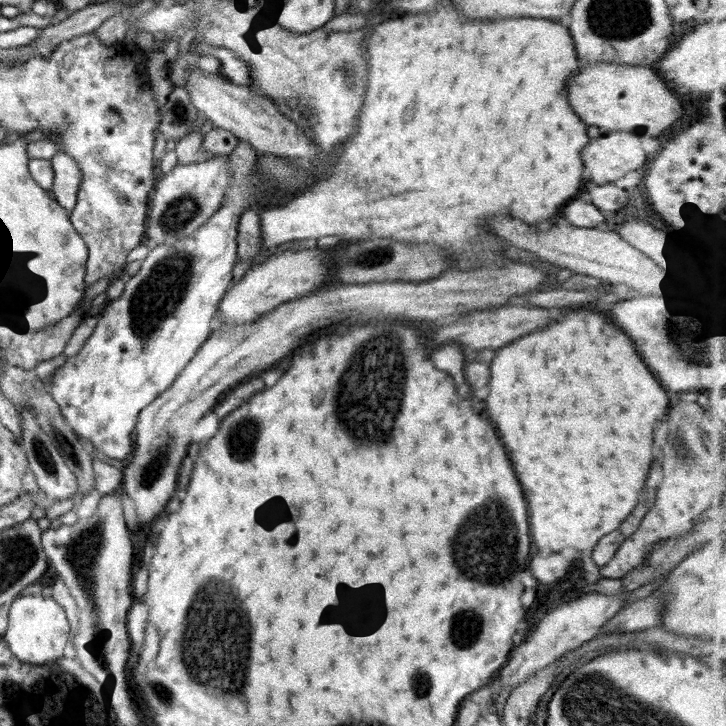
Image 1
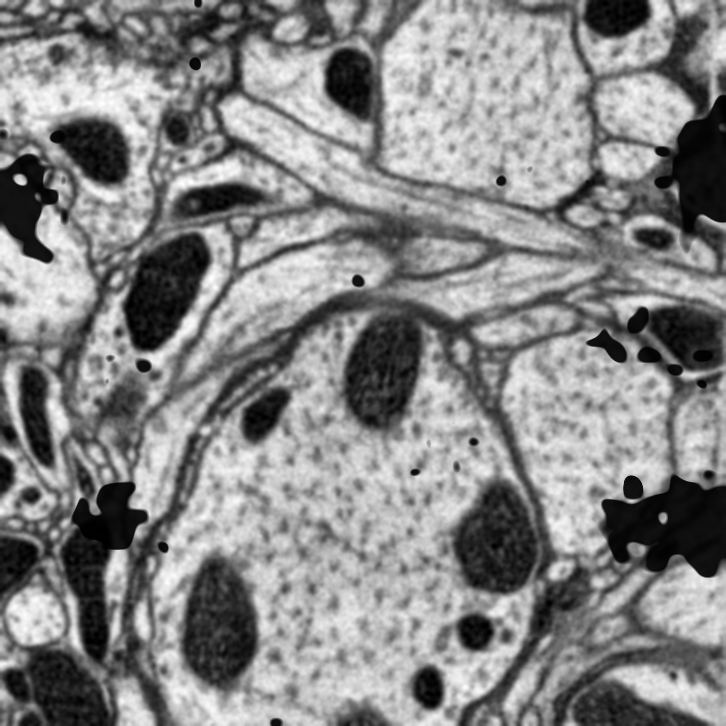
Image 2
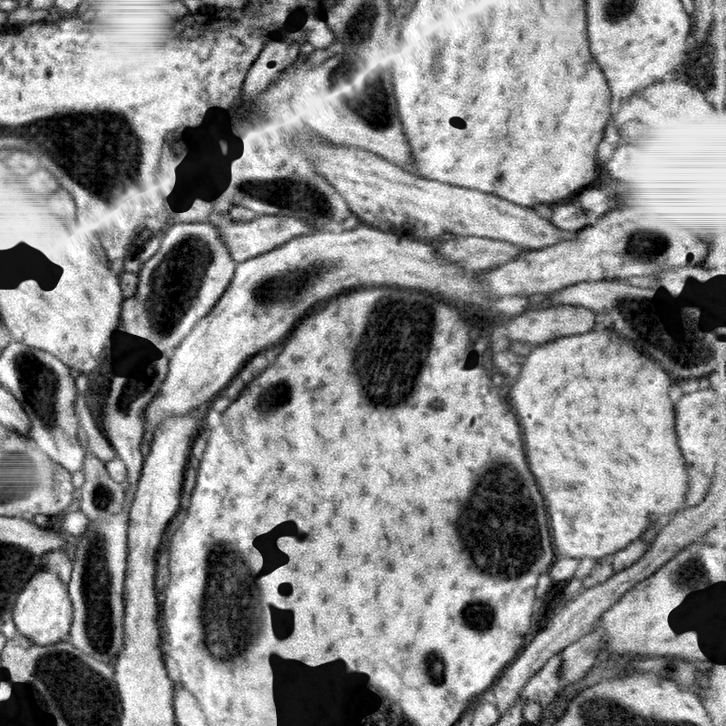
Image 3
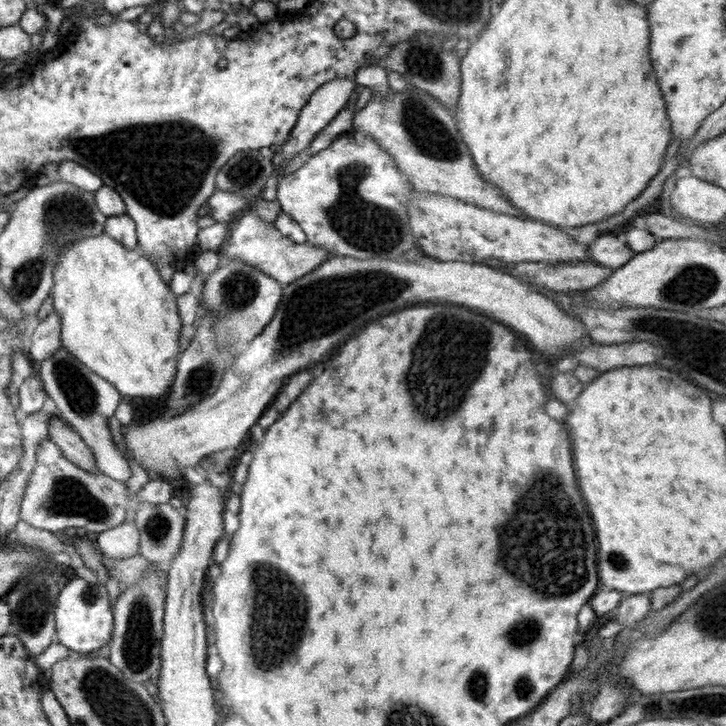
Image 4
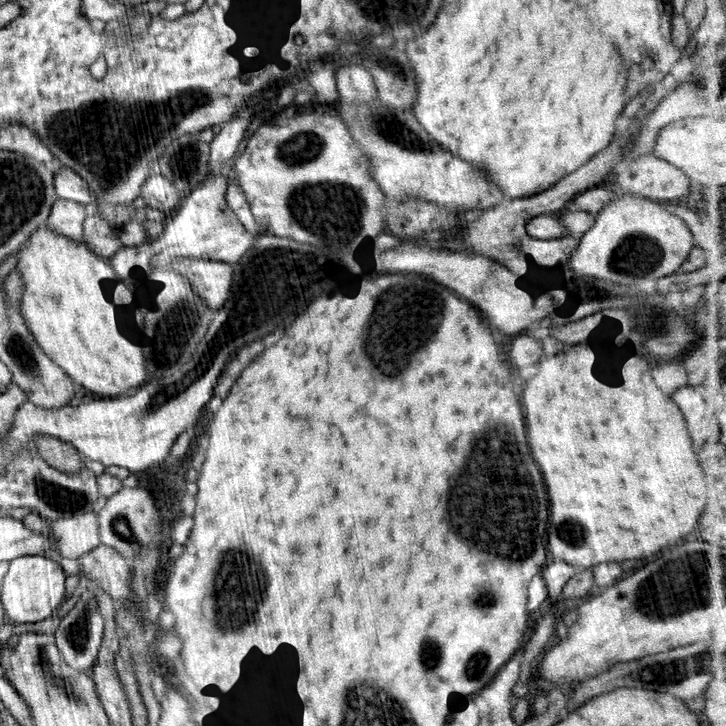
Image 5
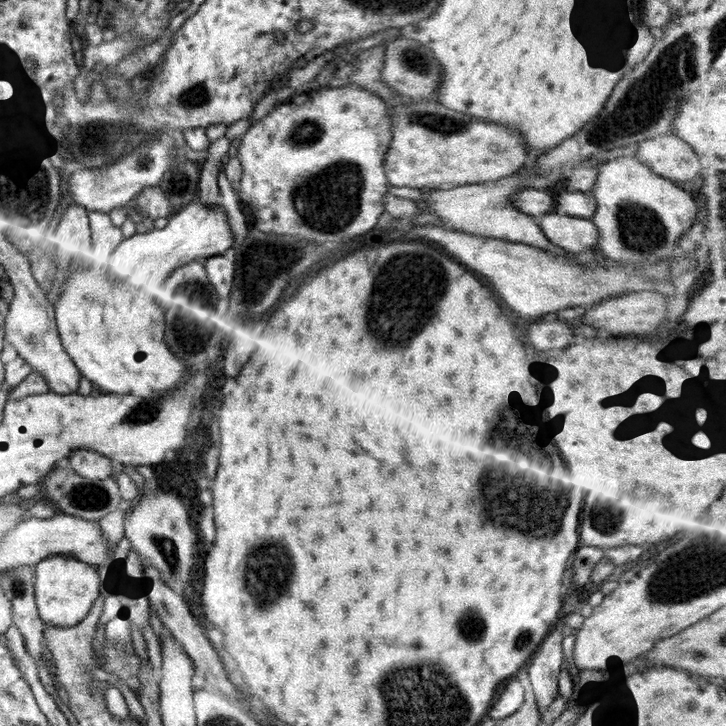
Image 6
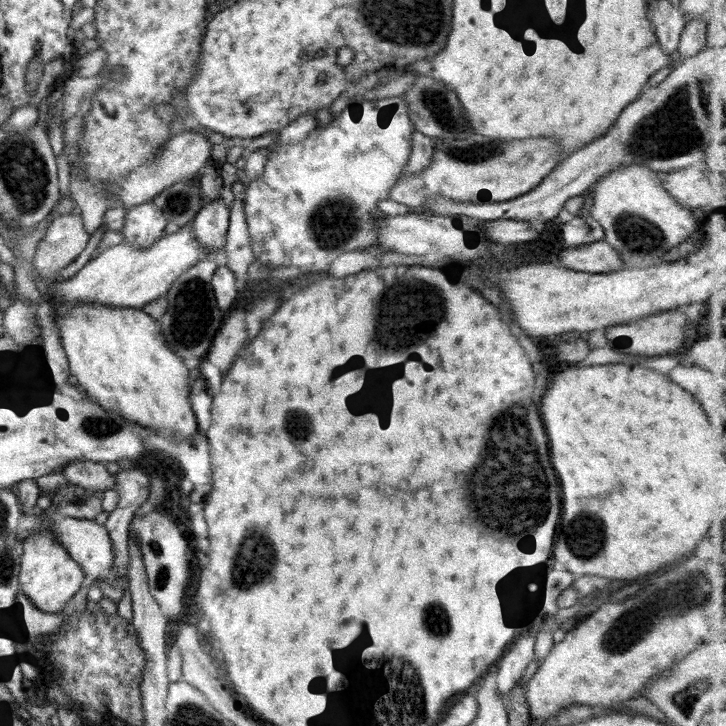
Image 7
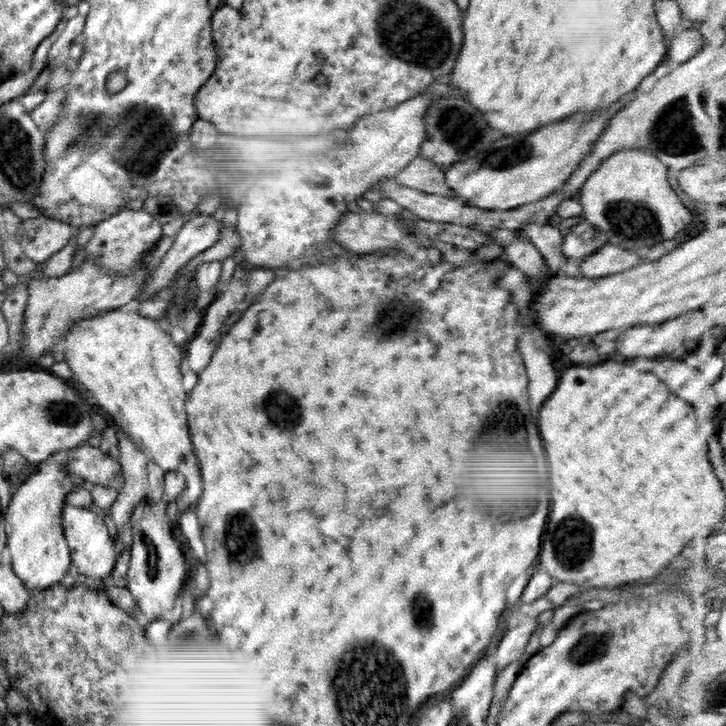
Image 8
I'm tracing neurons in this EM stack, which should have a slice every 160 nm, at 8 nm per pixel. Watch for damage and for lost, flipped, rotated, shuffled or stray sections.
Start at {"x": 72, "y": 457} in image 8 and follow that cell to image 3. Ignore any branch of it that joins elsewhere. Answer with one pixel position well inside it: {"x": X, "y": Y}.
{"x": 3, "y": 406}

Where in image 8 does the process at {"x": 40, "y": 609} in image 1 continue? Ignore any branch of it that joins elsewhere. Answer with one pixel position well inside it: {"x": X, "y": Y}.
{"x": 39, "y": 556}

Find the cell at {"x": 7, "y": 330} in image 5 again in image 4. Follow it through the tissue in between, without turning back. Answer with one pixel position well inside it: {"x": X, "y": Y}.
{"x": 87, "y": 402}

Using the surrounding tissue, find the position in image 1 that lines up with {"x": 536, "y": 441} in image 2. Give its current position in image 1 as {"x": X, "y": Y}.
{"x": 534, "y": 440}

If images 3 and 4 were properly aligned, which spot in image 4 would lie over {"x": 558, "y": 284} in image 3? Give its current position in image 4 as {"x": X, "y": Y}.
{"x": 605, "y": 313}

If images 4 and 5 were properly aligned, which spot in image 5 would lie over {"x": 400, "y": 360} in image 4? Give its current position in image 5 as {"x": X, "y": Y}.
{"x": 351, "y": 335}

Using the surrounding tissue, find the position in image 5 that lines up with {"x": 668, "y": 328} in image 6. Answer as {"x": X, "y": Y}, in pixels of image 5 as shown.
{"x": 659, "y": 344}

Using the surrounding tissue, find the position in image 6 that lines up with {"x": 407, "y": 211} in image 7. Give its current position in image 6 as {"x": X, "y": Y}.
{"x": 406, "y": 186}

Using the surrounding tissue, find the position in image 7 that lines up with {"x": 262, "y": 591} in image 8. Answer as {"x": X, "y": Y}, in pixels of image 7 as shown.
{"x": 277, "y": 595}

